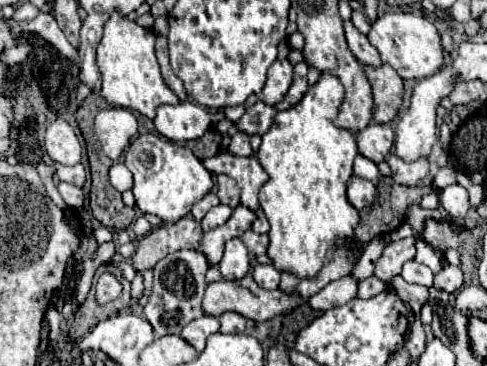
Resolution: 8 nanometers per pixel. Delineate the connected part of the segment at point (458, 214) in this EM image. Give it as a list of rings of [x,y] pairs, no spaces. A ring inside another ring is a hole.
[[[458,183],[456,185],[450,185],[446,189],[440,191],[440,205],[444,207],[444,211],[454,219],[454,221],[460,221],[466,217],[468,209],[470,209],[470,203],[468,203],[468,193],[464,187],[460,187]]]

